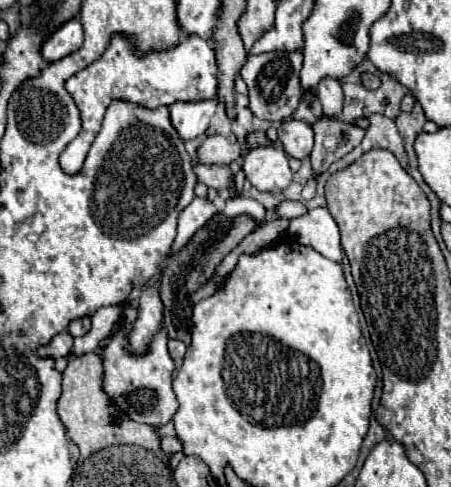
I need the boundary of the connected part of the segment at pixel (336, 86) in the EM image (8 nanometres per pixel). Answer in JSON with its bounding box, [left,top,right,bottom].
[316,79,344,115]

